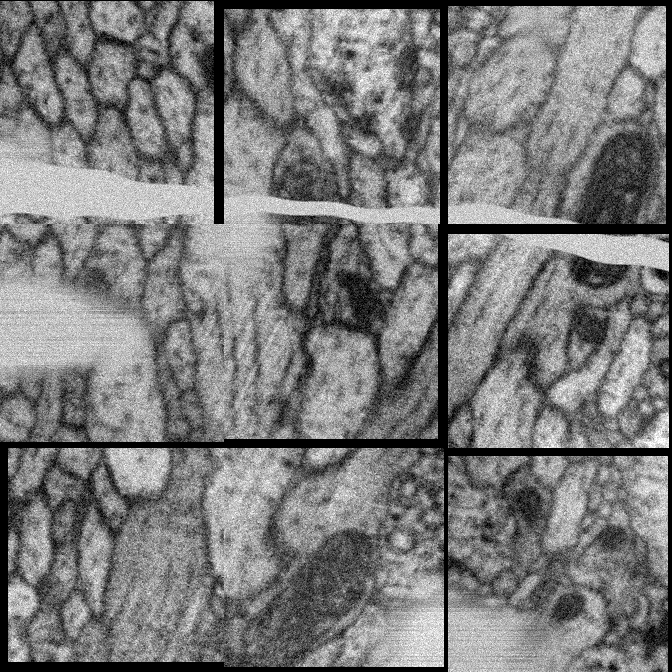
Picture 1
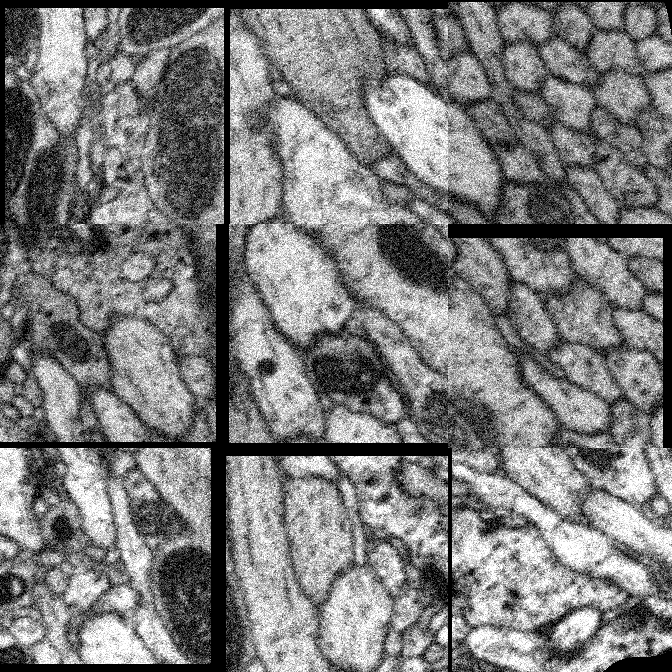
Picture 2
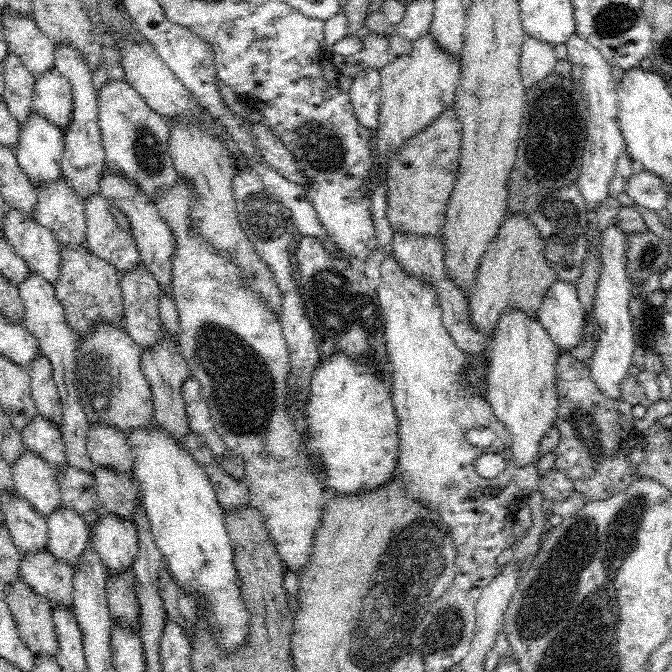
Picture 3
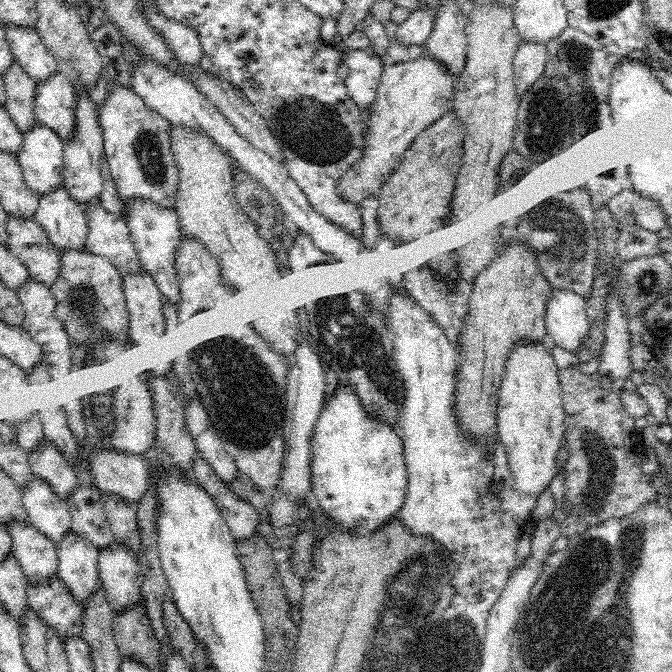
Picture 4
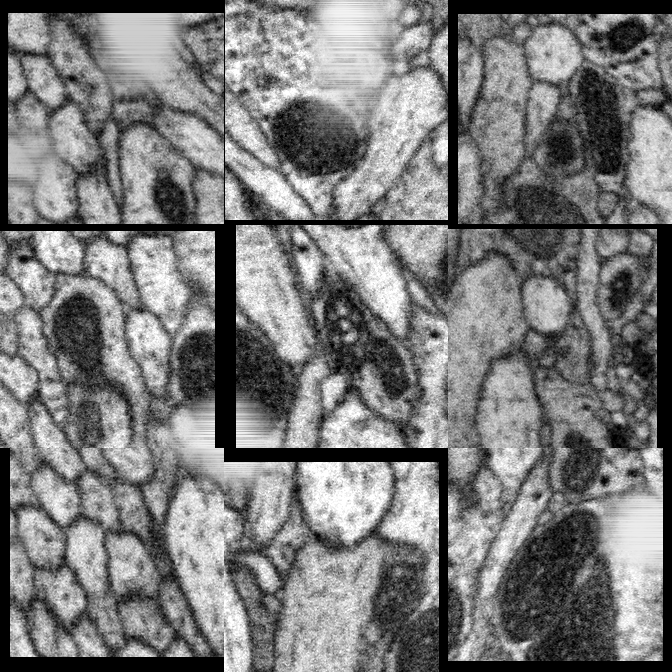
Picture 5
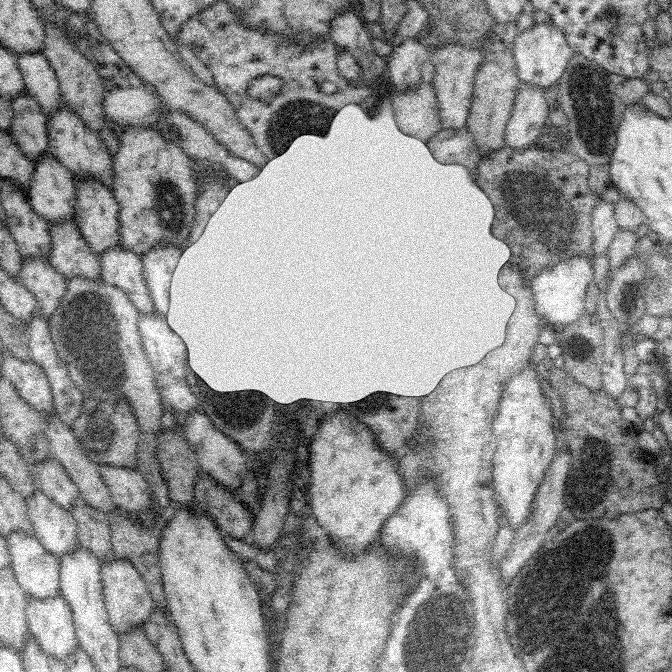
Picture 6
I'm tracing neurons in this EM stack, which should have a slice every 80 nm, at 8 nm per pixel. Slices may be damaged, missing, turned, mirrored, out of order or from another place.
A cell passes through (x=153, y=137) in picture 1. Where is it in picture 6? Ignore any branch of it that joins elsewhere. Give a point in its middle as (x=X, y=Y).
(x=119, y=267)

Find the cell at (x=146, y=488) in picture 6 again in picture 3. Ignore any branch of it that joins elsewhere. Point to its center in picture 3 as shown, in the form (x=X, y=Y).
(x=107, y=446)

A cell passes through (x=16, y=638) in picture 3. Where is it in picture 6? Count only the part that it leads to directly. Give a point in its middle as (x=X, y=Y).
(x=9, y=667)

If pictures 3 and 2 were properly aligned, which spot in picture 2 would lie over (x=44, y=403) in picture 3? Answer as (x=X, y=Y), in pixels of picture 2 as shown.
(x=583, y=168)

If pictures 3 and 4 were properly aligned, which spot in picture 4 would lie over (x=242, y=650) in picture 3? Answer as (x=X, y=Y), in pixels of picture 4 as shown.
(x=250, y=670)

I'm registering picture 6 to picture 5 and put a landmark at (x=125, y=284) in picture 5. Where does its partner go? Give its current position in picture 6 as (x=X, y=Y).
(x=135, y=278)

